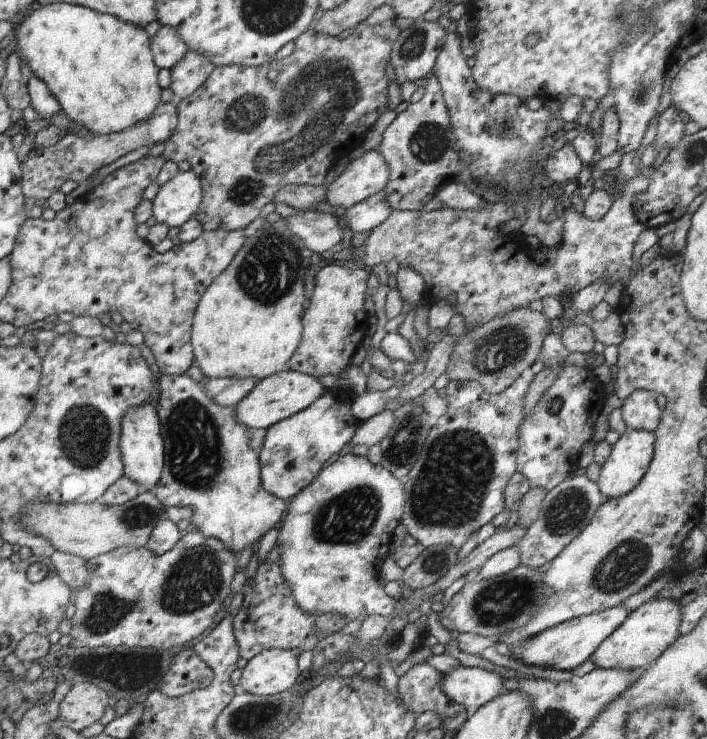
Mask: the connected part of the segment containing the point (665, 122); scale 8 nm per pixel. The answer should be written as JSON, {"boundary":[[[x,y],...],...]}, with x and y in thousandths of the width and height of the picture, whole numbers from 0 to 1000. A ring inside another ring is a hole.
{"boundary":[[[949,143],[932,153],[925,184],[931,214],[959,196],[960,188],[966,184],[967,166],[969,160]]]}

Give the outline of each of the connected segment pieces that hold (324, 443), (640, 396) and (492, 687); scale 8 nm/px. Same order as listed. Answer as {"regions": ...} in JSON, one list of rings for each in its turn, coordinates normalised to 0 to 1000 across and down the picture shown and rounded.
{"regions":[[[[467,525],[436,553],[416,560],[378,582],[365,613],[371,625],[371,651],[383,668],[410,679],[448,650],[463,622],[494,602],[511,571],[502,566],[498,540],[485,525]]],[[[895,526],[880,541],[877,553],[887,579],[925,585],[934,567],[934,555],[926,545],[929,536],[926,529]]],[[[678,903],[638,905],[625,920],[625,932],[651,954],[679,959],[703,942],[717,938],[713,917],[704,911]]]]}

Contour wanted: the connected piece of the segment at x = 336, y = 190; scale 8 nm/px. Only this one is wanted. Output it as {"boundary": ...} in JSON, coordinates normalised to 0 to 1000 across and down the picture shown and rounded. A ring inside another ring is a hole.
{"boundary":[[[519,204],[463,252],[461,271],[472,281],[499,281],[511,272],[539,260],[552,245],[552,225],[537,204]]]}

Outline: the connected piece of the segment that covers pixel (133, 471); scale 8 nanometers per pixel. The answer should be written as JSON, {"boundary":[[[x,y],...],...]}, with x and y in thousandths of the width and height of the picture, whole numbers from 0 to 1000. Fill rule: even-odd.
{"boundary":[[[212,545],[185,553],[173,571],[171,606],[178,631],[177,644],[195,652],[202,663],[216,666],[216,660],[229,650],[235,624],[235,601],[229,589],[229,571],[223,553]]]}

